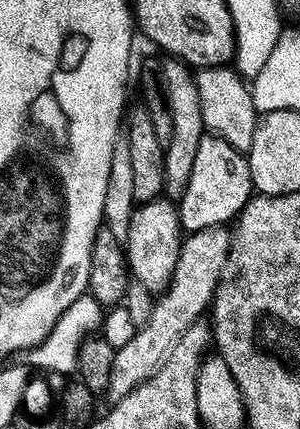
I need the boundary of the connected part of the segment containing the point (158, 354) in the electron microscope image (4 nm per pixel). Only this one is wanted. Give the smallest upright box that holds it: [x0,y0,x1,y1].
[106,226,231,403]

